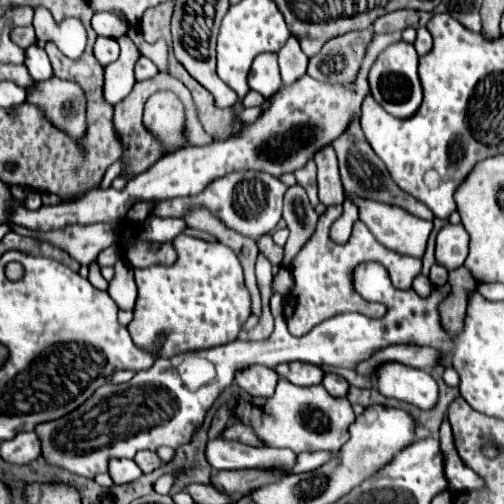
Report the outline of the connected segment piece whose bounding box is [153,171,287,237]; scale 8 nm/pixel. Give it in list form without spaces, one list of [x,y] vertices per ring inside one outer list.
[[[239,171],[229,173],[223,179],[213,181],[201,195],[185,197],[185,199],[169,199],[159,201],[153,209],[155,215],[161,217],[183,218],[183,211],[191,205],[195,207],[207,207],[211,213],[215,213],[225,225],[239,231],[241,235],[259,237],[265,233],[271,233],[277,223],[281,221],[283,211],[283,195],[287,191],[287,185],[281,179],[269,177],[269,173],[257,173],[257,171]]]

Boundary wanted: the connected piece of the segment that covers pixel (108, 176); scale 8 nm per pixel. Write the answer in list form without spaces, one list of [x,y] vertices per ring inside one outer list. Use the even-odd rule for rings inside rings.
[[[119,159],[119,161],[115,161],[109,169],[107,169],[107,173],[105,173],[105,177],[103,177],[103,183],[101,183],[101,187],[105,189],[105,187],[109,187],[111,185],[111,181],[115,179],[115,177],[121,177],[121,173],[123,173],[123,159]]]

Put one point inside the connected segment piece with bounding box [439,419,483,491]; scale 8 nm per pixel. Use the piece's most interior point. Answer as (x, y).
(461, 478)

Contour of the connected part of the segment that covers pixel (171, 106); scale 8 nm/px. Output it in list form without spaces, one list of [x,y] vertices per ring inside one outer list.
[[[157,91],[145,103],[145,127],[167,147],[183,143],[183,105],[171,91]]]

